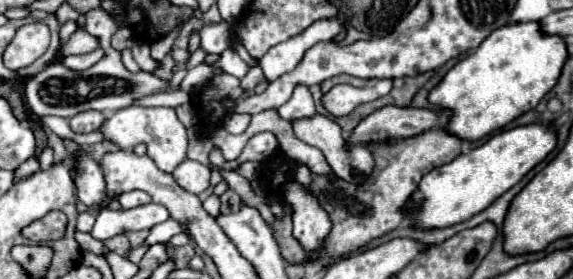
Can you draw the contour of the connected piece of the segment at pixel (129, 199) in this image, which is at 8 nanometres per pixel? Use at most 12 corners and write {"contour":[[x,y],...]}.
{"contour":[[142,190],[120,196],[122,208],[136,208],[152,200]]}

